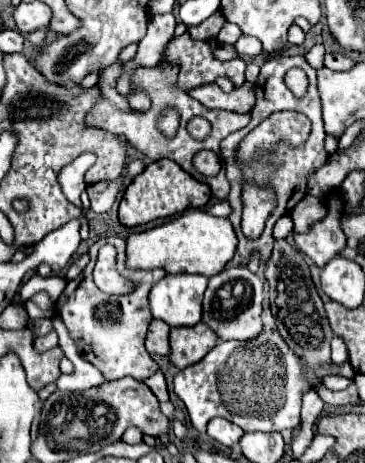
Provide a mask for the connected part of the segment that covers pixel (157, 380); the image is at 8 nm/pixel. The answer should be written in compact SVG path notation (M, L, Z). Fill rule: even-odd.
M156 371L152 377L148 377L148 379L144 379L144 383L152 389L152 393L156 395L156 399L158 401L168 401L168 391L166 391L166 381L164 381L164 375L162 375L162 371Z

